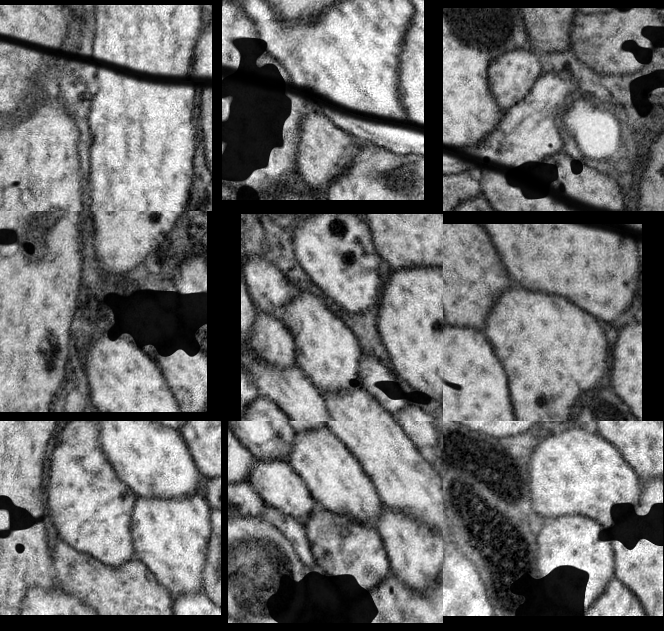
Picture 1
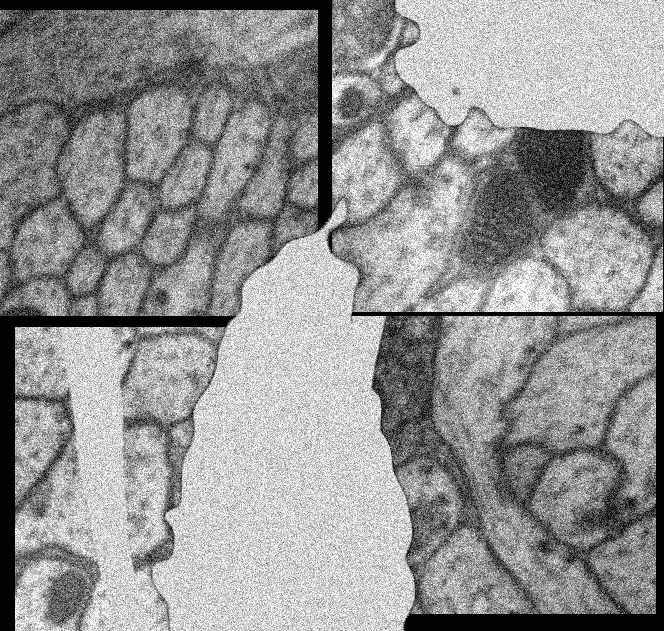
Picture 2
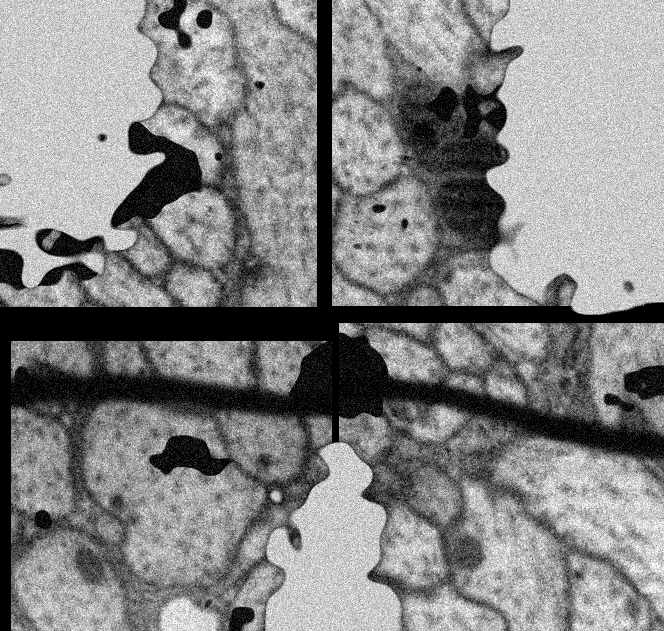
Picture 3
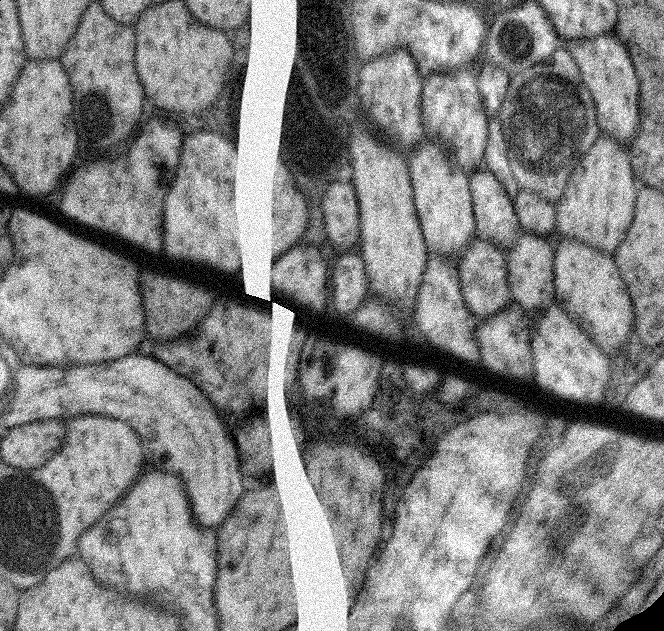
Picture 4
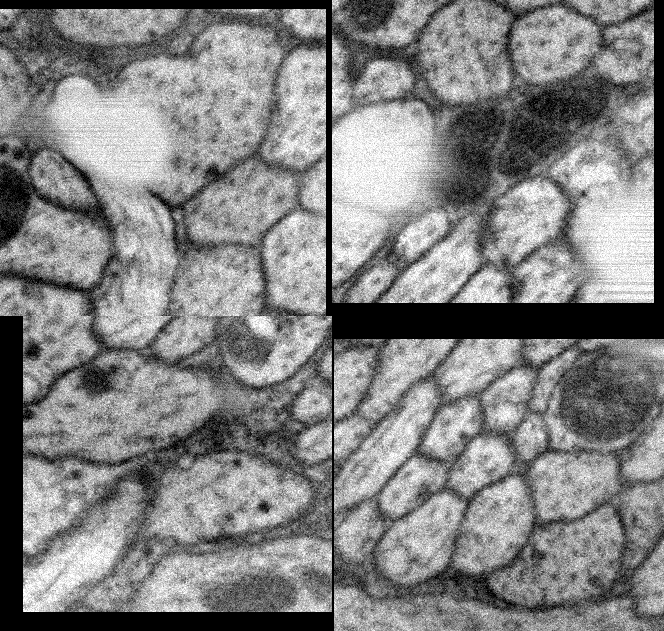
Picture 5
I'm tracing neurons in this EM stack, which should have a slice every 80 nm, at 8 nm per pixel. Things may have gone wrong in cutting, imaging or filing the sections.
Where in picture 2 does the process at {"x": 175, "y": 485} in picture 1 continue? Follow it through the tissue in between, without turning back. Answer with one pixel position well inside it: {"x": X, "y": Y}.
{"x": 92, "y": 169}

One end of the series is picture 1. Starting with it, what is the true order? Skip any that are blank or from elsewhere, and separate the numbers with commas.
1, 4, 5, 3, 2

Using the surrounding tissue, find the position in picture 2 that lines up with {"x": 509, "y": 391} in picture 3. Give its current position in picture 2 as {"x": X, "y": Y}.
{"x": 292, "y": 149}

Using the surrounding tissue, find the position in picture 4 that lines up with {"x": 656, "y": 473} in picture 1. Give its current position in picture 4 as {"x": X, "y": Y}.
{"x": 114, "y": 16}

